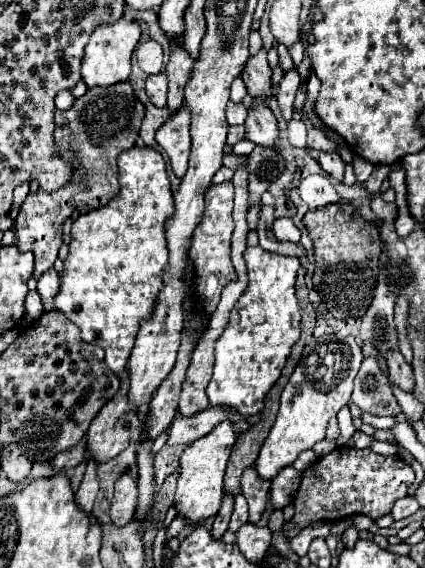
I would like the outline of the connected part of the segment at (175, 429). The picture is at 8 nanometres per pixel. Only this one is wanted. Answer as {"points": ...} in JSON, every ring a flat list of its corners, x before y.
{"points":[[210,406,208,410,202,410,200,414,192,414,188,418,176,416,174,422,170,424,168,444,170,446,174,446,174,444,184,444,186,446,186,444,190,444,190,442,206,436,222,420,232,420,236,434,244,432,246,428,250,428,240,414,236,414,236,412,224,412,224,410,218,410,218,408]]}

